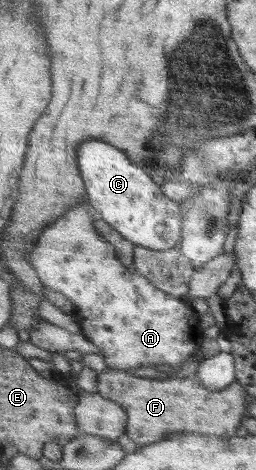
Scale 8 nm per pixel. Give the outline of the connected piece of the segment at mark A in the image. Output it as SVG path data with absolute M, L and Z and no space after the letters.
M89 205L77 207L61 217L57 225L51 225L51 233L43 233L31 261L49 288L63 293L75 303L75 316L83 323L88 338L104 351L111 368L130 371L132 367L153 367L159 363L175 366L202 347L197 345L197 339L202 338L200 319L193 319L193 311L182 298L177 299L152 283L145 283L145 277L131 275L123 267L117 259L115 245L99 233Z

